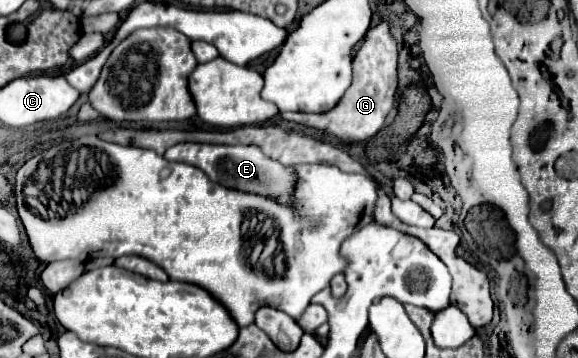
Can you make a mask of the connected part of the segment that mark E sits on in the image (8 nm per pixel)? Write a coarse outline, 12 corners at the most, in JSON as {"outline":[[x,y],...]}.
{"outline":[[175,144],[171,162],[291,206],[293,166],[257,146]]}

